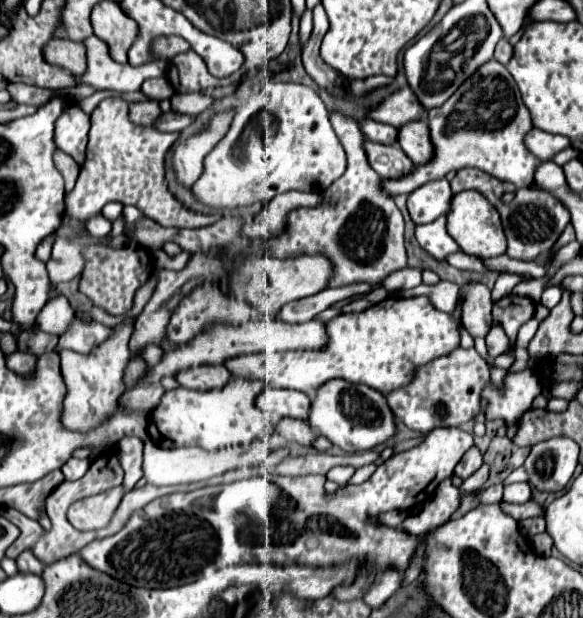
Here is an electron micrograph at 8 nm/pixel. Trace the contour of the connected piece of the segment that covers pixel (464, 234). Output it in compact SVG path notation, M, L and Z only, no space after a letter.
M462 191L452 197L452 211L448 213L448 233L468 255L476 257L498 257L506 253L506 235L498 211L476 191Z

